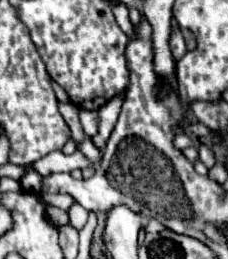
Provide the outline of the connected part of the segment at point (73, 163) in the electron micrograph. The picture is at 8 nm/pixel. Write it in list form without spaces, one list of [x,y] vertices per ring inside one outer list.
[[[52,151],[46,157],[42,157],[40,161],[36,161],[32,167],[40,175],[50,175],[50,173],[62,173],[62,171],[70,173],[74,169],[86,169],[86,167],[92,167],[92,163],[80,151],[76,151],[74,155],[64,155],[62,151]]]

